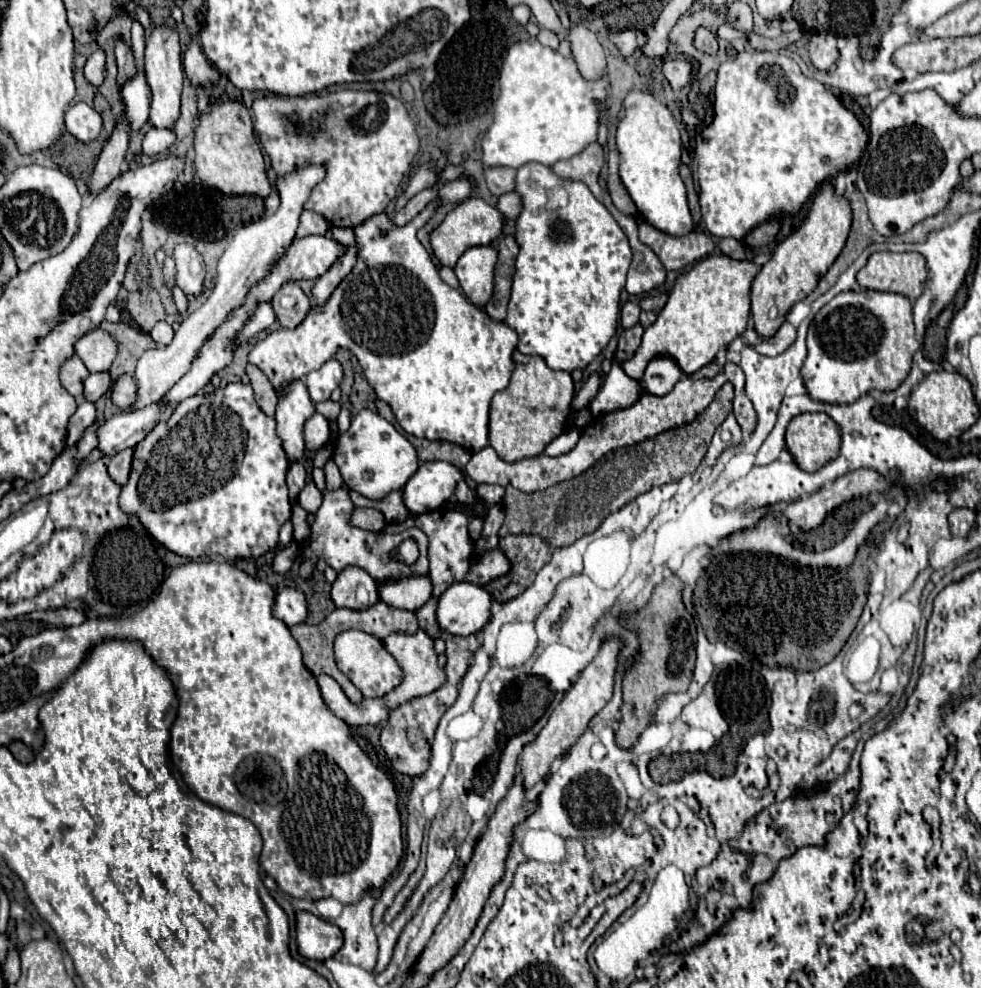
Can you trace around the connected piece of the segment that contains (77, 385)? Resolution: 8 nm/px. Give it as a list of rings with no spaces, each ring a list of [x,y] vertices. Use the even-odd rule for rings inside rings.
[[[69,357],[63,361],[61,369],[59,369],[59,381],[61,385],[77,399],[81,401],[83,399],[83,381],[85,377],[89,375],[87,367],[83,365],[83,361],[79,357]]]

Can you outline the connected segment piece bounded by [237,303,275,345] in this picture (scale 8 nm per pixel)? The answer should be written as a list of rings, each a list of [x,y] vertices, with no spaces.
[[[261,303],[261,305],[255,309],[251,321],[247,321],[245,327],[241,329],[239,339],[237,339],[237,345],[243,343],[243,341],[247,341],[247,339],[251,339],[255,333],[259,333],[259,331],[271,327],[273,321],[275,321],[275,313],[273,313],[271,303]]]

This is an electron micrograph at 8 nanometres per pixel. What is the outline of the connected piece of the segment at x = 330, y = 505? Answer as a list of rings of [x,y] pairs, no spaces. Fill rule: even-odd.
[[[337,489],[337,491],[327,491],[325,493],[325,499],[323,499],[323,505],[321,509],[315,513],[315,521],[311,525],[311,535],[307,537],[307,541],[303,543],[303,549],[301,549],[301,565],[299,565],[299,575],[301,579],[311,579],[313,571],[315,571],[315,565],[317,561],[323,557],[327,561],[327,565],[331,565],[337,573],[349,565],[355,565],[355,567],[361,567],[365,569],[377,583],[387,583],[387,581],[397,581],[401,577],[417,577],[417,575],[427,575],[429,573],[429,559],[427,559],[427,547],[429,547],[429,541],[425,537],[425,533],[421,533],[421,529],[413,527],[413,529],[407,529],[403,533],[397,533],[397,535],[375,535],[371,531],[363,531],[363,529],[357,529],[357,527],[351,527],[349,525],[349,515],[353,511],[353,503],[347,495],[347,489]],[[403,539],[417,539],[419,543],[419,561],[411,567],[403,565],[403,563],[397,563],[397,561],[391,561],[389,559],[389,553],[393,551],[393,547],[397,547]]]

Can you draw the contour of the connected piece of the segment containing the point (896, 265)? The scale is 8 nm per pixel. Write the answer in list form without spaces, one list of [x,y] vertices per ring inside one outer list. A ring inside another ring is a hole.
[[[877,251],[857,273],[857,283],[863,289],[899,293],[911,301],[923,293],[925,281],[927,269],[921,253]]]

